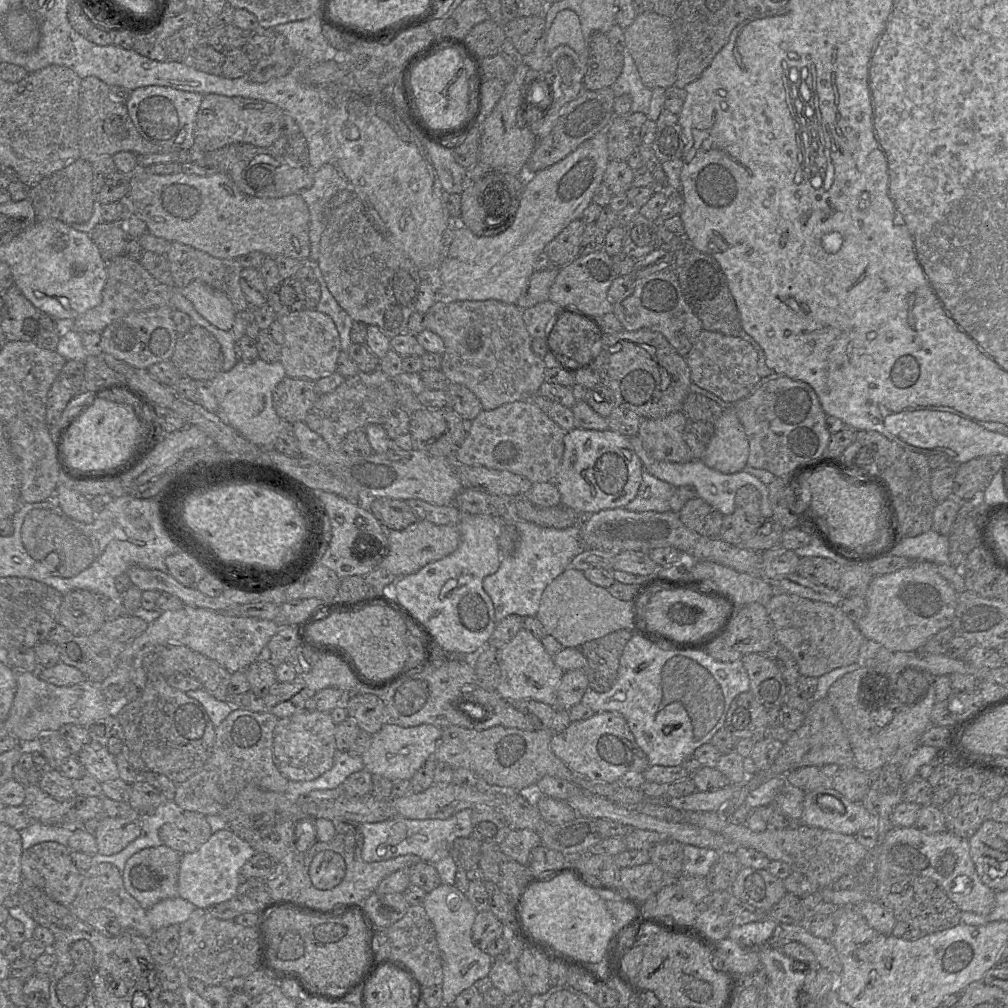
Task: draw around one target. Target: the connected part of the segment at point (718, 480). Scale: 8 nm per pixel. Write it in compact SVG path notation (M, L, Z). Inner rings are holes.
M638 436L628 438L630 438L631 445L642 463L644 471L670 484L674 488L684 485L693 486L696 489L697 497L703 499L721 514L728 515L732 513L735 509L736 491L743 485L752 485L760 496L760 515L766 518L773 518L773 511L768 495L768 486L761 482L757 477L745 471L723 474L709 468L701 460L690 460L685 463L658 461L647 454Z

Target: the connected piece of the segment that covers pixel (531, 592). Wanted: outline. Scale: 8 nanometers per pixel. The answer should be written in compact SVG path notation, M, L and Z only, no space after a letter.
M524 520L512 521L512 524L518 532L517 548L512 554L503 555L498 570L482 582L483 589L492 600L496 622L509 615L535 616L546 586L584 550L579 526L555 529Z

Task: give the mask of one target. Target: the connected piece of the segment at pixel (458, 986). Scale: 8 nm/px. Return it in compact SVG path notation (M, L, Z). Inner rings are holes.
M440 884L426 894L422 906L434 927L442 960L442 1005L453 1005L456 997L462 991L472 987L476 981L488 976L493 958L488 955L486 950L481 950L475 945L472 937L472 927L478 911L466 895L454 885Z

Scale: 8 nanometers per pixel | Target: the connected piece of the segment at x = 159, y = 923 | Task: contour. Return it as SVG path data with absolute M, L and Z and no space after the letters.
M175 897L156 903L147 910L146 915L153 929L159 930L171 925L181 925L195 909L193 904L180 897Z

